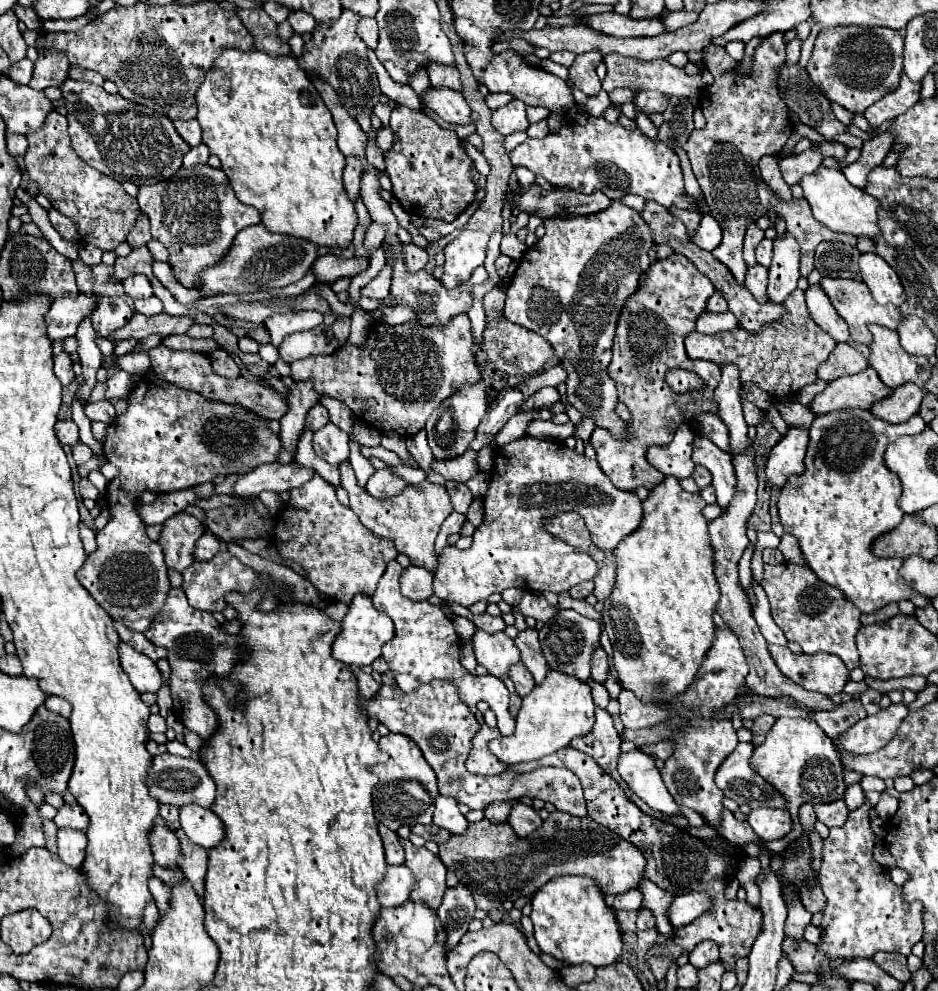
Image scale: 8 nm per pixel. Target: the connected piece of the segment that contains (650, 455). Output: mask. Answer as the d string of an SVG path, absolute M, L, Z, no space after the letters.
M683 423L677 433L675 439L669 445L651 445L647 451L647 461L661 471L663 475L671 475L675 479L685 479L693 475L693 461L691 461L691 445L693 445L693 425L691 423Z

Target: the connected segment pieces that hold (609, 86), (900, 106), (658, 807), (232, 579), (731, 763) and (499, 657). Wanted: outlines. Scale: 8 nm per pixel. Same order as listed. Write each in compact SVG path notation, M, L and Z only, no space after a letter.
M607 55L603 61L605 61L605 65L607 65L607 77L603 79L603 89L605 89L605 91L613 91L613 89L617 89L617 87L629 87L629 89L633 89L633 91L647 91L647 89L651 89L651 91L659 91L659 93L663 93L663 95L697 98L704 90L701 73L704 69L706 69L705 67L701 68L697 75L687 75L683 69L677 69L677 67L669 65L665 59L639 61L639 59L621 57L621 55Z
M905 73L901 75L901 83L893 93L887 93L881 101L865 109L865 117L873 127L879 127L887 119L899 117L899 113L905 113L911 105L919 101L919 85L915 85Z
M635 749L629 753L621 753L617 761L617 771L621 779L655 811L665 815L679 815L679 807L669 795L667 787L661 781L661 775L651 761L649 755Z
M219 551L211 561L189 565L183 571L183 585L181 587L183 587L191 607L215 613L215 611L223 611L225 609L225 601L223 601L225 593L229 593L229 591L249 593L249 591L255 589L255 579L257 579L257 573L251 567L243 565L229 551Z
M737 743L735 751L719 765L715 773L715 783L725 797L743 805L743 801L755 807L781 807L785 809L785 799L781 793L771 789L771 785L749 767L753 745Z
M477 629L471 639L471 645L477 663L499 679L507 677L509 667L519 661L519 649L515 647L513 639L509 639L503 631L487 633L483 629Z

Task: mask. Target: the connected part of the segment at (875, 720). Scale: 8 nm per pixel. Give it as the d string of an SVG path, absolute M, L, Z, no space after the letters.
M905 703L889 705L887 709L881 709L877 715L867 715L865 719L857 721L853 727L849 727L845 733L837 737L839 753L867 755L877 749L883 749L897 733L905 715Z

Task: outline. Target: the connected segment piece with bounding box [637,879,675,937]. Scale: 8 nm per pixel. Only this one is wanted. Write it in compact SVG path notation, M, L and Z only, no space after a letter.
M643 879L637 889L643 893L643 903L641 903L641 909L649 909L655 917L655 923L657 923L657 929L667 935L667 937L673 937L675 935L675 929L671 929L669 925L669 919L667 919L667 907L671 905L671 899L673 895L659 889L655 883Z

